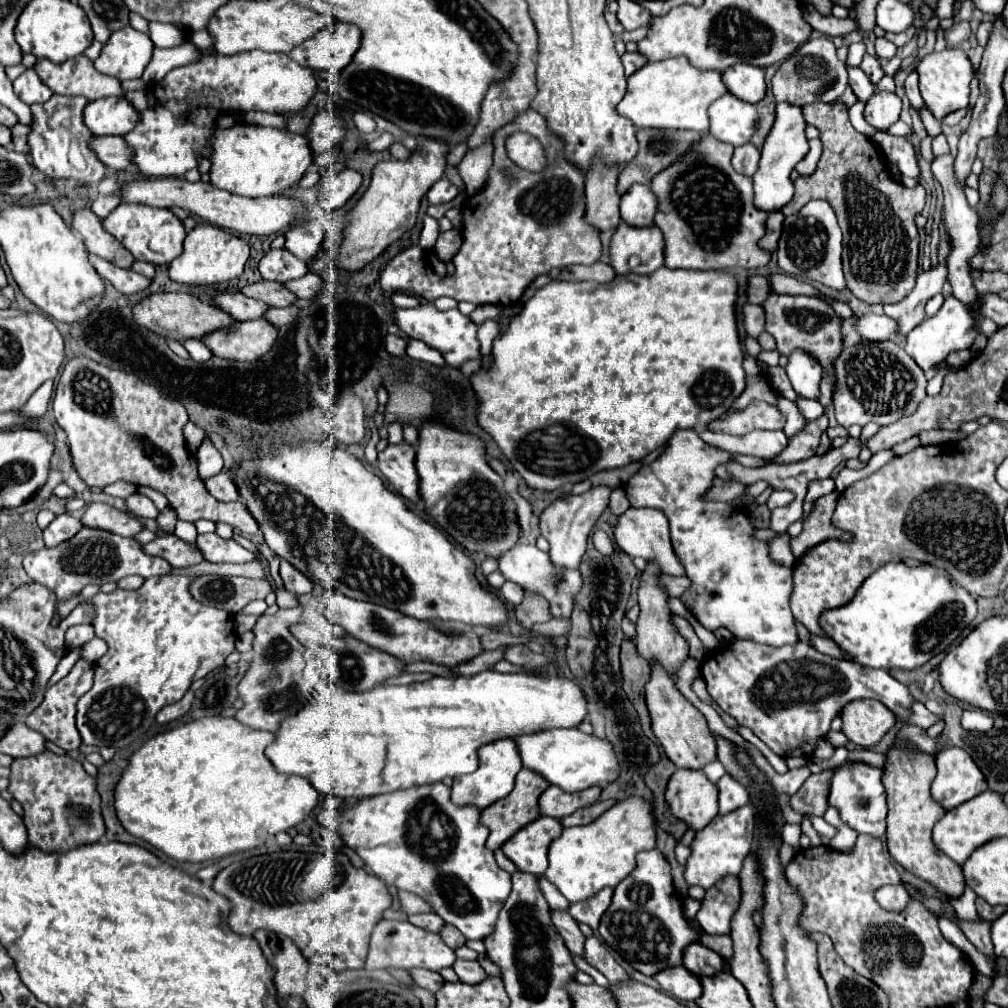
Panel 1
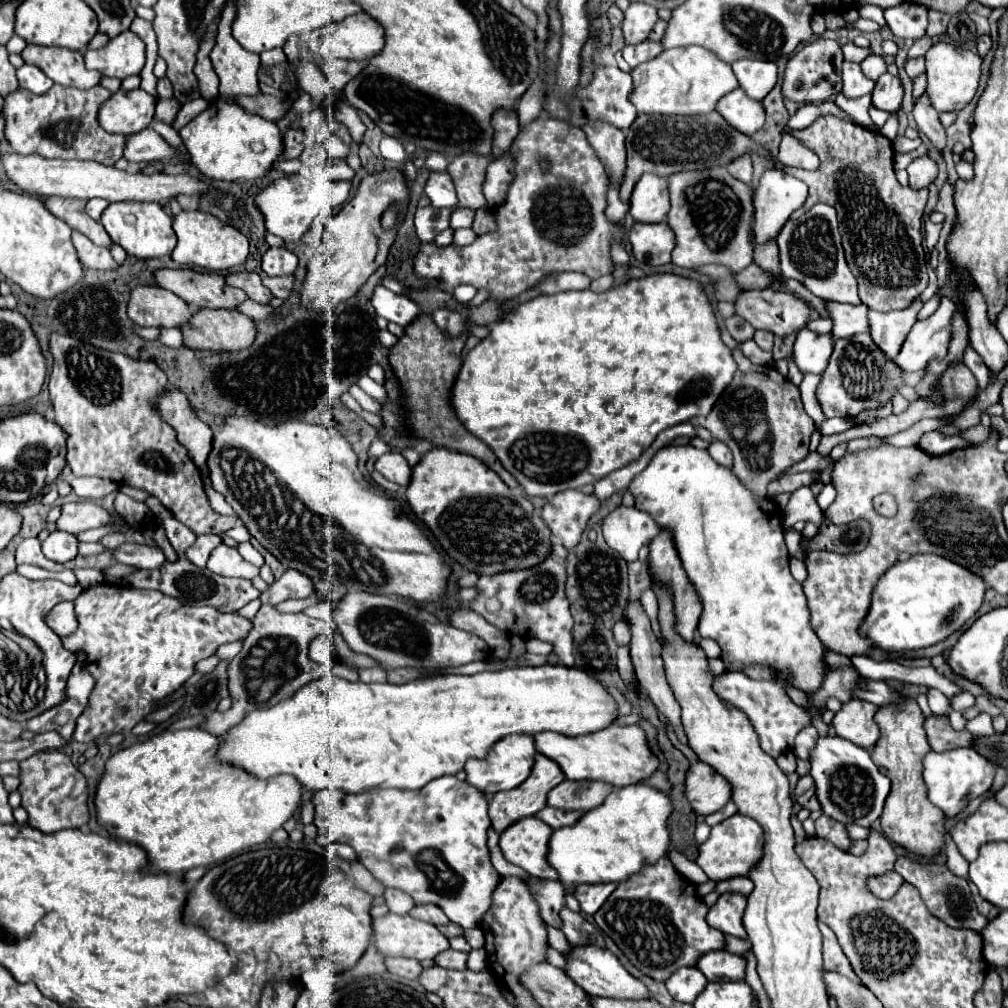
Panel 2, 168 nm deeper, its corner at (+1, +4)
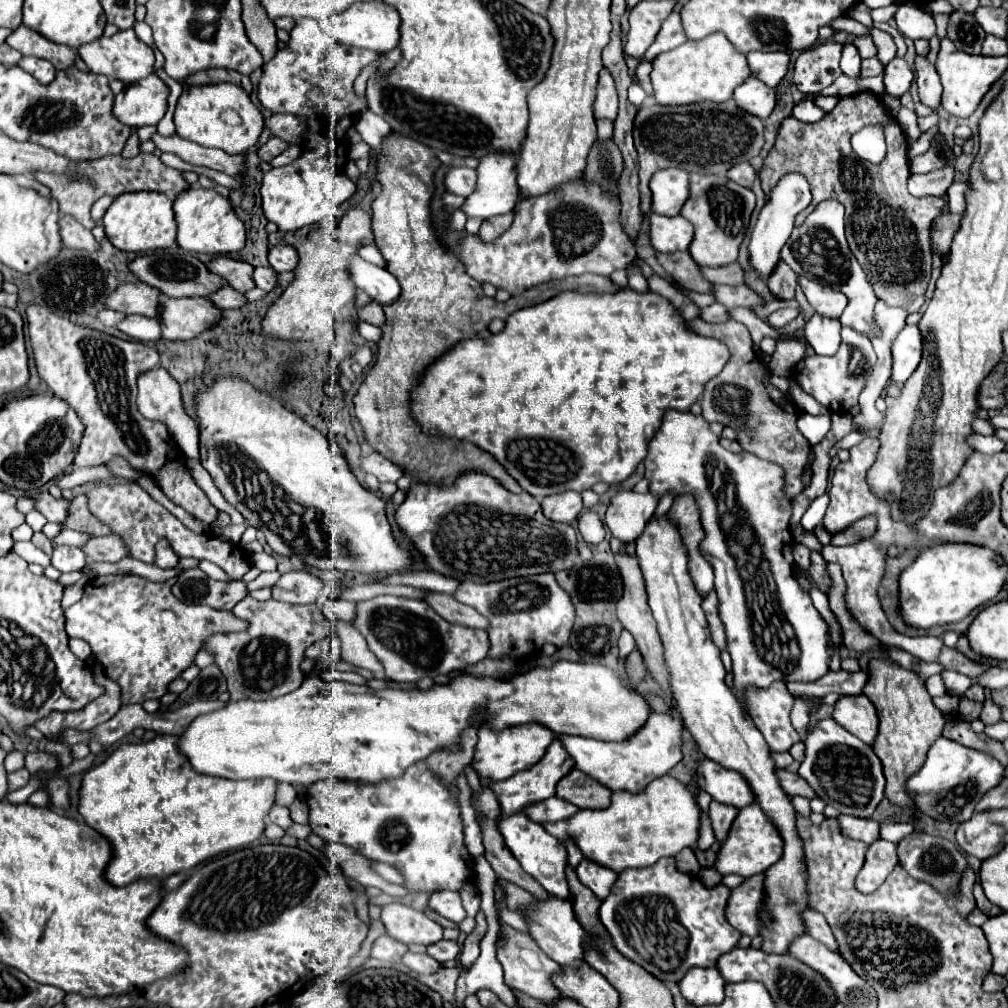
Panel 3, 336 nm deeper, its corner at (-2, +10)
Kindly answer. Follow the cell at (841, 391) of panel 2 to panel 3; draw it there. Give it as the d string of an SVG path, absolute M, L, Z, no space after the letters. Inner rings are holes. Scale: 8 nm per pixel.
M843 326L841 338L843 340L835 356L803 358L793 370L793 378L801 382L803 390L831 412L847 412L851 406L857 404L857 398L863 392L867 378L871 376L871 368L875 364L875 352L867 336L859 336L859 332L853 332L853 328Z

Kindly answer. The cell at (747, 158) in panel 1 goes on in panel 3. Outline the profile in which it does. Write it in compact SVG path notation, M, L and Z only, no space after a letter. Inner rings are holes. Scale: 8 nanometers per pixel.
M743 162L743 164L737 164L735 168L731 168L731 170L727 172L727 176L729 176L731 180L735 180L737 184L745 186L745 188L751 188L757 172L753 170L753 166L751 166L749 162Z

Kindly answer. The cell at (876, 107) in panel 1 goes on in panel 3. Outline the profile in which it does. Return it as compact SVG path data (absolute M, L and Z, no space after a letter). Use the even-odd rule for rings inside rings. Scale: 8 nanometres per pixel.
M893 58L887 66L885 66L885 92L893 98L901 98L913 82L913 70L907 66L907 62L903 58Z

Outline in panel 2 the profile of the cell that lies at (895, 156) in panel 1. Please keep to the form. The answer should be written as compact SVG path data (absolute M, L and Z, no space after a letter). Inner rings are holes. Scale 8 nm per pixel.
M918 158L914 160L910 166L908 166L908 184L910 188L914 190L922 190L922 188L928 188L936 174L938 174L938 164L932 160L932 158Z

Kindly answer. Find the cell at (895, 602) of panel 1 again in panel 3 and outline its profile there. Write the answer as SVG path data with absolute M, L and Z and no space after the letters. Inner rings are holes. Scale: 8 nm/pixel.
M941 544L927 550L921 550L917 558L901 572L899 576L899 616L907 626L915 628L933 628L959 622L971 614L971 610L979 608L985 602L991 602L1007 576L1007 566L1003 564L1001 556L991 548L973 546L973 544Z

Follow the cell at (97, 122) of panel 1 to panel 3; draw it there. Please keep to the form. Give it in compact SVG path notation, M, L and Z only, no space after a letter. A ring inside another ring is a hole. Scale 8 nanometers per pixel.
M151 74L141 82L125 86L115 96L113 114L119 122L131 128L155 126L167 110L167 96L167 84L157 74Z

